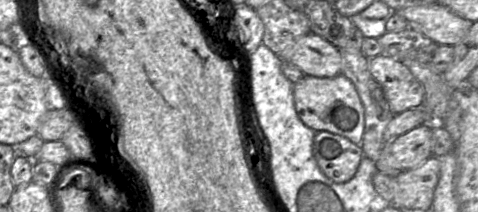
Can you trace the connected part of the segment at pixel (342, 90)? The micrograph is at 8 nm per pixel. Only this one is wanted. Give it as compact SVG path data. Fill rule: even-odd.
M340 74L332 78L305 75L293 84L295 111L298 118L315 132L328 131L361 145L365 128L364 106L353 83Z

